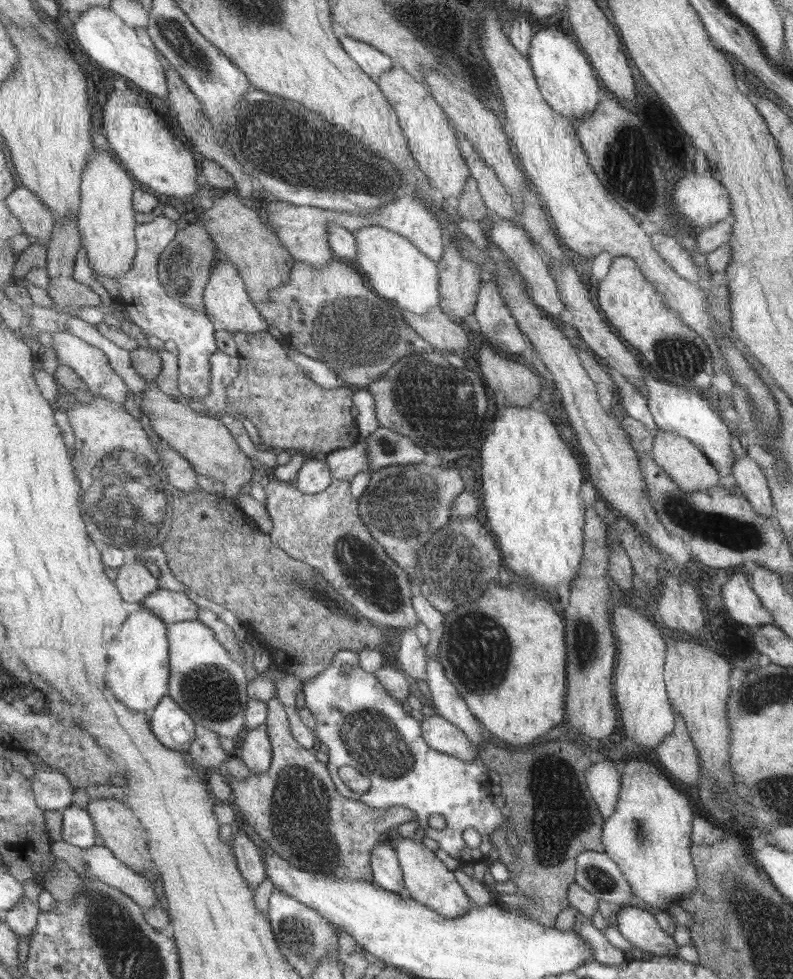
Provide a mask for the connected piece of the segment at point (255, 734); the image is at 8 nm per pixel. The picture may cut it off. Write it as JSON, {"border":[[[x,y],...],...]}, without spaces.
{"border":[[[267,724],[247,732],[247,740],[243,742],[241,748],[241,758],[255,774],[265,774],[271,770],[275,754],[273,754],[273,742]]]}

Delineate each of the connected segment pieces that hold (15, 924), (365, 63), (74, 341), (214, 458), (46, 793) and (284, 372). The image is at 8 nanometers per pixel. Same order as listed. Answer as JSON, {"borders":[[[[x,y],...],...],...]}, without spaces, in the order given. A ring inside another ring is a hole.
{"borders":[[[[23,898],[13,910],[5,912],[3,918],[9,924],[9,928],[15,934],[21,934],[25,938],[25,942],[29,942],[29,946],[31,946],[31,938],[33,938],[33,932],[37,930],[37,922],[39,922],[41,912],[43,910],[35,900]]],[[[345,36],[341,40],[345,52],[351,56],[353,62],[357,62],[371,78],[379,80],[383,74],[391,72],[395,68],[395,60],[391,60],[389,56],[385,56],[383,52],[375,50],[373,46],[365,44],[365,42],[359,42],[351,36]]],[[[57,332],[55,334],[55,352],[57,352],[59,364],[73,368],[89,384],[89,390],[93,394],[99,394],[99,396],[103,396],[107,400],[113,400],[113,402],[119,402],[119,404],[127,402],[127,394],[131,392],[131,386],[117,374],[117,370],[111,366],[109,356],[101,348],[87,344],[85,340],[81,340],[75,334]]],[[[151,386],[151,390],[145,390],[137,396],[139,410],[149,418],[149,424],[153,426],[155,434],[169,442],[177,452],[181,452],[201,476],[221,480],[225,486],[225,496],[235,500],[243,486],[251,482],[253,478],[253,460],[239,448],[237,440],[229,432],[229,428],[211,414],[201,414],[193,410],[189,404],[181,404],[173,400],[167,392],[163,392],[157,386]]],[[[35,764],[35,776],[31,778],[33,790],[37,794],[37,802],[43,810],[59,810],[65,812],[71,808],[73,802],[73,784],[71,780],[55,766],[47,764],[45,768],[39,768]]],[[[235,332],[235,340],[243,362],[239,378],[227,390],[227,400],[237,412],[257,424],[265,450],[299,452],[305,458],[313,458],[319,452],[329,456],[361,442],[363,434],[359,422],[351,414],[357,388],[345,384],[337,390],[327,390],[319,386],[311,376],[307,376],[303,366],[291,358],[279,338],[273,338],[269,332]]]]}

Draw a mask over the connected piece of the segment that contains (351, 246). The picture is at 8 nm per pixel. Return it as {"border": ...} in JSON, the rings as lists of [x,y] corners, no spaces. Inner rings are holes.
{"border":[[[335,222],[327,242],[331,244],[339,260],[355,264],[363,272],[371,288],[389,302],[395,302],[403,312],[429,316],[433,308],[441,306],[443,292],[439,262],[423,254],[409,238],[383,226],[367,226],[359,232],[351,232]]]}

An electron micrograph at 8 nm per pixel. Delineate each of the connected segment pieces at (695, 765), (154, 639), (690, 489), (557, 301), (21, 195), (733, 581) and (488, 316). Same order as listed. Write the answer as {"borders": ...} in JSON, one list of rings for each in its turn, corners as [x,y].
{"borders":[[[[677,712],[677,730],[657,748],[659,764],[663,764],[665,774],[681,784],[699,784],[703,766],[695,740],[687,728],[683,714]]],[[[143,606],[133,608],[131,618],[127,618],[123,624],[123,632],[117,640],[111,642],[109,656],[111,660],[107,670],[107,686],[133,712],[153,712],[171,694],[169,624],[153,614],[153,610]]],[[[661,430],[655,436],[655,450],[651,452],[651,456],[655,458],[655,462],[679,484],[681,492],[687,494],[695,494],[695,492],[703,492],[709,488],[719,486],[719,470],[713,466],[711,458],[707,458],[707,454],[703,454],[703,450],[699,450],[699,446],[695,446],[689,438],[679,436],[679,434],[671,434]]],[[[497,216],[495,220],[497,220],[497,222],[493,224],[493,230],[491,230],[491,242],[501,248],[501,252],[505,254],[505,258],[507,258],[511,264],[517,266],[519,274],[523,276],[523,280],[531,286],[533,302],[535,302],[537,306],[541,306],[543,312],[545,312],[549,318],[553,318],[553,320],[555,320],[555,318],[561,318],[561,314],[563,314],[563,310],[567,310],[567,306],[565,306],[565,302],[563,302],[563,298],[561,298],[561,288],[559,288],[559,284],[557,284],[557,278],[553,276],[553,272],[551,272],[551,268],[549,268],[549,264],[547,264],[543,252],[539,250],[539,246],[531,240],[529,232],[523,230],[517,222],[513,222],[513,220],[501,220],[499,216]]],[[[21,184],[7,198],[7,206],[21,220],[21,224],[25,228],[25,234],[29,238],[39,238],[39,242],[43,246],[51,244],[57,220],[55,220],[53,210],[43,204],[41,196],[37,196],[35,192],[31,192],[29,188],[25,188]]],[[[731,570],[727,584],[723,586],[723,608],[727,610],[729,618],[747,624],[747,626],[763,626],[763,624],[775,624],[769,610],[761,604],[759,596],[753,594],[747,584],[747,578],[743,576],[743,570]]],[[[497,280],[483,282],[475,318],[481,324],[481,332],[487,342],[491,342],[495,350],[501,350],[501,354],[517,358],[527,348],[529,338],[519,328],[519,322],[511,316],[509,306],[499,292]]]]}

